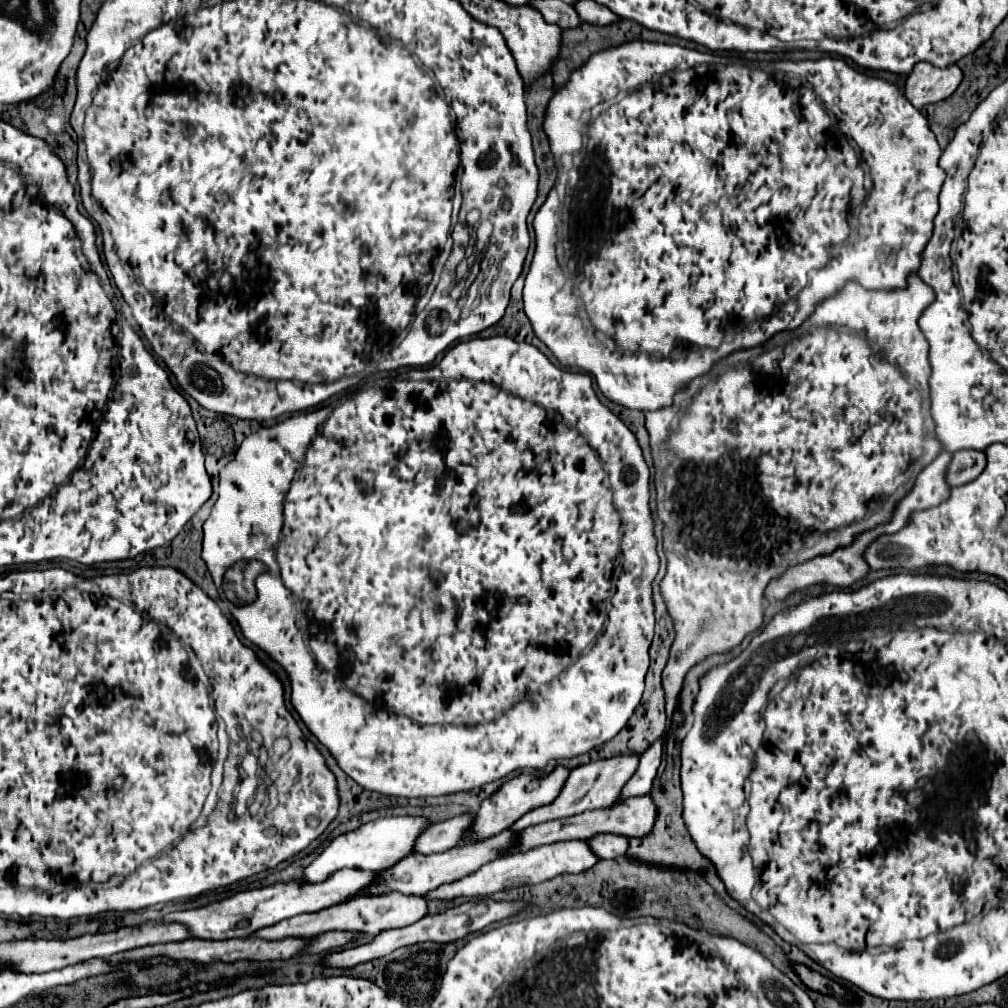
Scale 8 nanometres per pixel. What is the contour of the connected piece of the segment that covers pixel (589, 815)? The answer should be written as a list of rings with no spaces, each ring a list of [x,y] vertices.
[[[649,793],[643,795],[643,797],[627,797],[627,799],[611,805],[611,807],[605,807],[605,809],[585,811],[585,813],[575,815],[575,817],[555,819],[555,821],[547,821],[547,823],[541,823],[541,825],[527,827],[525,831],[521,831],[519,845],[515,847],[515,851],[533,849],[533,847],[547,845],[547,843],[553,843],[553,841],[591,839],[599,833],[615,833],[615,835],[625,835],[625,837],[647,837],[647,833],[651,833],[651,829],[655,825],[655,817],[657,817],[657,807],[651,801]]]

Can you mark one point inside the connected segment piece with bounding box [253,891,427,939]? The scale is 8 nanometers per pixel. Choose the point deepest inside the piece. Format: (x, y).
(370, 914)

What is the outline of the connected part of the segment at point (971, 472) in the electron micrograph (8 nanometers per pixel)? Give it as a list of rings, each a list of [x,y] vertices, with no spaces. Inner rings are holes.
[[[957,451],[953,455],[953,463],[949,465],[947,471],[947,481],[951,487],[957,485],[965,485],[969,481],[973,481],[975,477],[979,477],[979,473],[983,473],[987,465],[987,455],[983,451]]]

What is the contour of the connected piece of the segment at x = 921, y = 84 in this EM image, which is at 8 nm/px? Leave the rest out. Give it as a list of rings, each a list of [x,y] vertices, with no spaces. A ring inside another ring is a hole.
[[[917,63],[907,77],[905,97],[915,109],[921,109],[923,105],[947,99],[961,81],[963,71],[957,65],[941,69],[931,63]]]

